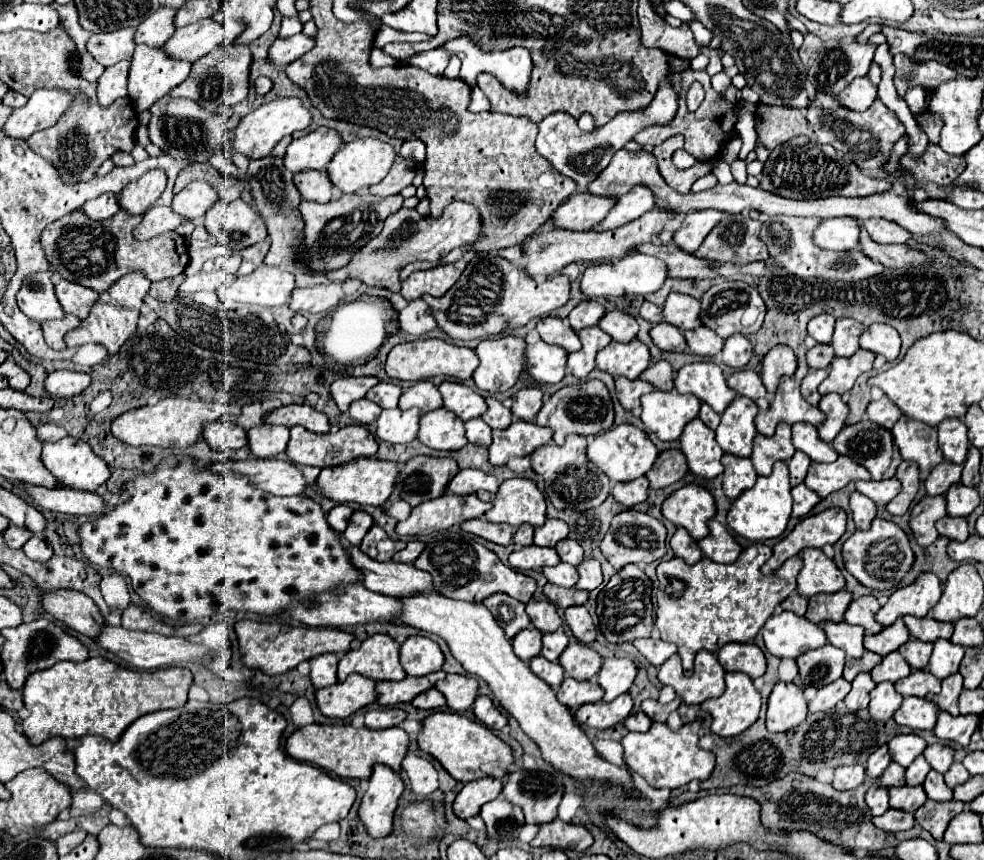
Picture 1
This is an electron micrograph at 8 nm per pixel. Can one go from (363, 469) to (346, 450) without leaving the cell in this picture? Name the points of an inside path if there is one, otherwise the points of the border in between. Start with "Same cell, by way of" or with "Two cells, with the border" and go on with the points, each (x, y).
Two cells, with the border (322, 469), (350, 464), (351, 462), (354, 462), (358, 459), (371, 459), (376, 457)

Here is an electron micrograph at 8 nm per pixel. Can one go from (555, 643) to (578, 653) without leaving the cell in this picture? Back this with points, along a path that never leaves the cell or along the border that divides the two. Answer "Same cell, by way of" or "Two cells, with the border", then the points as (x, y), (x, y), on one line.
Two cells, with the border (559, 661), (559, 658), (562, 656), (563, 650), (565, 650), (565, 648), (568, 646), (568, 643), (570, 643), (572, 640)

